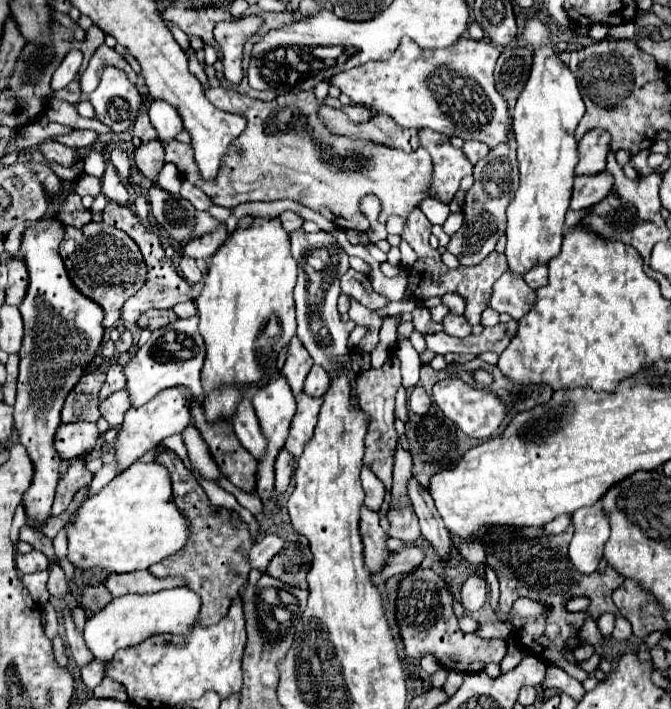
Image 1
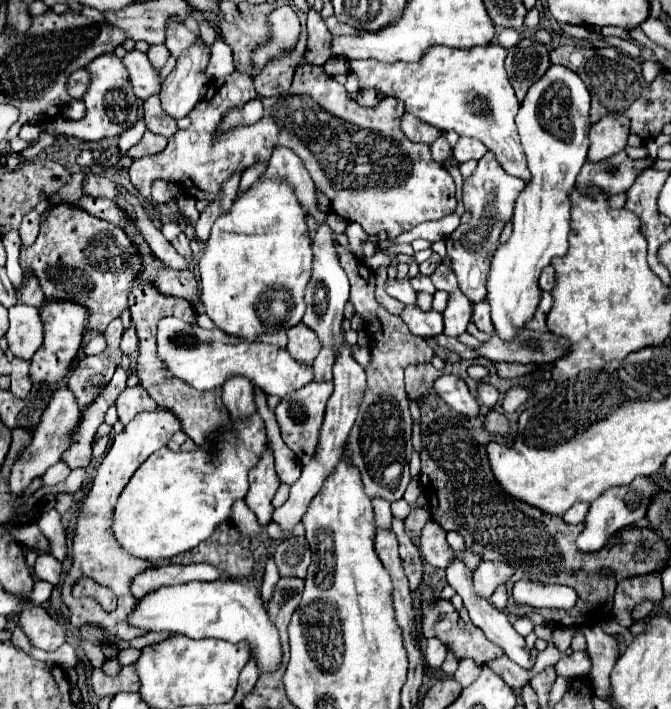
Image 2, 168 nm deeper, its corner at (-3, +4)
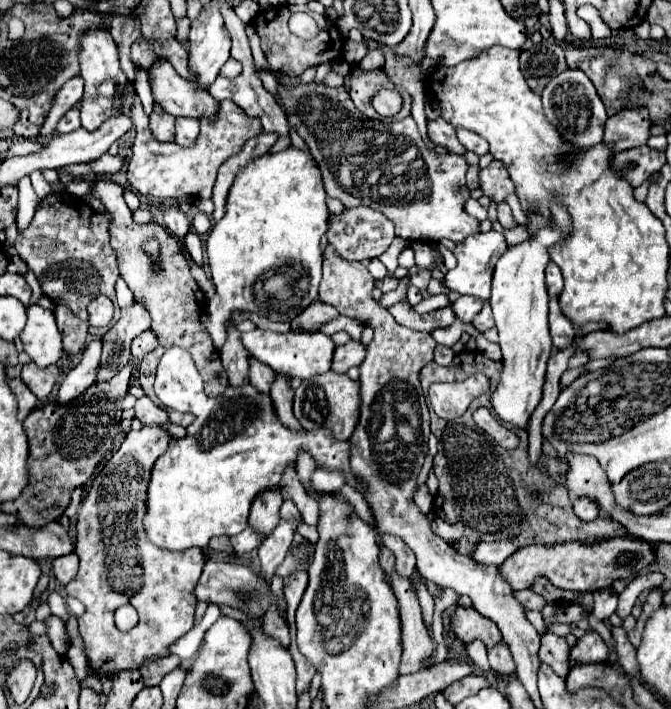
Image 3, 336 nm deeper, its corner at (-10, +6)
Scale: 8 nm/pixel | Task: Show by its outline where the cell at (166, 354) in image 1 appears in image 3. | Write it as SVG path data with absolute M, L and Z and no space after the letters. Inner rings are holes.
M253 329L249 333L241 333L241 343L251 359L257 359L269 365L277 375L287 375L289 379L311 379L315 375L327 373L331 369L331 357L335 343L325 333L273 333Z

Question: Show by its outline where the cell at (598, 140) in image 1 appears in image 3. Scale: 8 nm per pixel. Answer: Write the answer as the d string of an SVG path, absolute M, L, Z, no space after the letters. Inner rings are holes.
M625 109L609 117L605 123L603 145L611 145L613 151L625 151L645 145L649 139L649 115L645 109Z

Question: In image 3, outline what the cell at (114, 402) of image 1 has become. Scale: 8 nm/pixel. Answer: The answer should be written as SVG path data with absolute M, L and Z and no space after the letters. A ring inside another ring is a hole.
M139 397L135 403L135 417L143 425L165 425L169 421L165 409L157 407L149 397Z

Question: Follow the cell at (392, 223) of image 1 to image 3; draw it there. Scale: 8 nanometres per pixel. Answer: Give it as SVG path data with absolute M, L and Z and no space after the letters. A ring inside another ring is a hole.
M355 207L355 209L345 209L341 215L335 215L327 239L339 249L341 257L347 257L347 261L363 261L363 259L373 259L379 257L395 239L393 225L387 217L383 217L379 211L371 207Z

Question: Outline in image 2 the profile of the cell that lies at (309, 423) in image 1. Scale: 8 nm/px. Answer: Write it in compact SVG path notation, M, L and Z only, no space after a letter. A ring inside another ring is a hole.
M312 381L304 387L288 393L286 397L282 397L282 401L276 407L276 419L278 419L280 429L282 429L282 439L294 451L300 465L306 465L314 455L314 449L318 445L320 427L324 421L326 403L328 403L330 395L332 395L332 381L324 381L324 383Z

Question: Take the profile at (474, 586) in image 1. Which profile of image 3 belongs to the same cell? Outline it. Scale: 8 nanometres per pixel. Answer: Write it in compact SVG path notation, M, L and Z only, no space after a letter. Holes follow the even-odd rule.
M629 537L607 539L595 545L585 543L561 543L561 545L531 545L515 551L507 561L499 565L499 575L503 581L511 585L511 589L529 589L537 575L545 575L555 587L571 589L571 591L601 591L609 589L615 579L629 579L641 573L649 561L653 559L653 551L649 543Z

